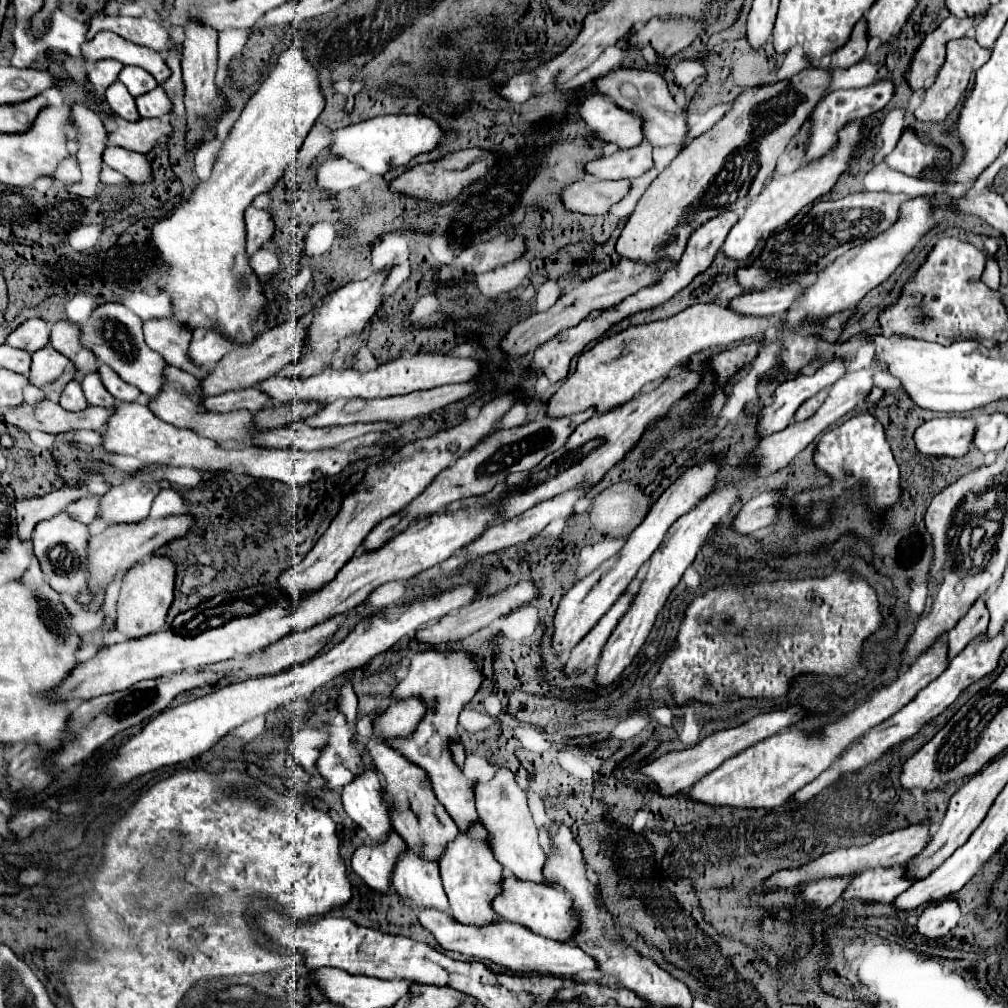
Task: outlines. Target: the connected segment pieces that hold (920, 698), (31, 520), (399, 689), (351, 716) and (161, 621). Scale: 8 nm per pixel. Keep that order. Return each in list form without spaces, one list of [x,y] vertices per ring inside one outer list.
[[[983,631],[979,637],[975,637],[949,665],[949,669],[945,673],[941,673],[935,681],[931,681],[925,689],[921,689],[917,693],[917,697],[907,703],[901,711],[897,711],[893,717],[889,717],[883,725],[875,725],[871,731],[867,731],[847,753],[843,753],[829,769],[825,769],[817,779],[813,779],[811,783],[807,783],[803,789],[799,789],[791,799],[793,801],[809,801],[811,797],[815,797],[817,793],[821,793],[825,787],[833,785],[841,775],[845,773],[855,773],[859,769],[863,769],[867,763],[873,763],[875,759],[879,759],[887,749],[891,749],[893,745],[901,743],[903,739],[915,735],[919,731],[921,725],[925,725],[929,719],[937,717],[939,713],[943,713],[957,697],[963,689],[967,689],[971,683],[983,679],[985,675],[993,673],[997,663],[999,663],[999,657],[1003,653],[1003,649],[1007,647],[1007,637],[1003,635],[1003,631],[999,635],[995,635],[995,639],[983,639],[983,635],[987,635],[987,631]]]
[[[77,483],[63,487],[59,491],[53,491],[45,497],[33,497],[33,499],[23,499],[17,501],[17,535],[23,541],[31,539],[31,533],[35,525],[43,519],[51,519],[53,515],[61,513],[71,501],[87,497],[87,489]]]
[[[431,649],[431,651],[425,651],[425,653],[417,653],[411,659],[411,667],[409,667],[407,677],[395,687],[393,697],[389,699],[389,703],[385,703],[377,711],[373,711],[373,713],[365,715],[361,721],[357,721],[357,735],[359,735],[359,739],[369,743],[369,741],[377,739],[377,735],[373,731],[373,721],[393,701],[403,701],[403,699],[407,699],[411,695],[417,695],[429,707],[411,735],[395,737],[395,739],[385,739],[383,743],[387,747],[399,751],[405,759],[409,759],[413,765],[421,767],[427,773],[437,801],[447,809],[447,813],[457,823],[459,831],[463,831],[465,835],[469,835],[469,829],[475,823],[481,823],[481,819],[479,819],[479,815],[475,811],[475,793],[473,793],[475,791],[475,781],[467,779],[463,775],[463,771],[459,767],[455,767],[455,761],[451,759],[449,745],[451,745],[451,739],[459,739],[457,717],[459,717],[463,705],[473,699],[473,695],[477,693],[479,685],[481,685],[481,673],[479,673],[479,667],[471,661],[469,653],[463,653],[463,651],[441,653],[437,649]]]
[[[345,683],[343,689],[341,689],[341,703],[339,703],[339,709],[341,713],[345,713],[347,721],[351,725],[355,725],[355,715],[357,715],[357,697],[353,693],[353,685],[351,683]]]
[[[149,557],[149,561],[143,561],[139,565],[135,565],[123,579],[123,587],[119,593],[119,601],[117,601],[117,619],[115,619],[115,629],[127,637],[127,639],[139,639],[143,635],[153,635],[155,631],[161,631],[165,627],[165,617],[167,617],[167,609],[171,607],[173,601],[173,585],[175,585],[175,565],[165,559],[165,557]]]

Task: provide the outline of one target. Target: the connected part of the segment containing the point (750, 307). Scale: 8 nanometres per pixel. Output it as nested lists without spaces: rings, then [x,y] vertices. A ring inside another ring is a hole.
[[[783,285],[781,289],[773,291],[751,291],[735,297],[731,301],[731,309],[745,313],[745,315],[757,315],[757,317],[771,317],[771,315],[783,315],[791,305],[795,303],[797,295],[803,293],[805,285]]]

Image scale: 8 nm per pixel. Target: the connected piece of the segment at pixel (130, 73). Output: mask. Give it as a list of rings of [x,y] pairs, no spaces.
[[[123,67],[119,73],[119,81],[129,89],[133,97],[139,97],[157,87],[155,77],[139,67]]]

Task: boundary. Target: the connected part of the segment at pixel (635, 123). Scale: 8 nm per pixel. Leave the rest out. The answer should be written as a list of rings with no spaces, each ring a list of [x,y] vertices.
[[[587,95],[581,107],[581,119],[597,131],[597,137],[607,143],[617,143],[619,147],[639,145],[643,135],[643,117],[635,111],[621,109],[603,95]]]

